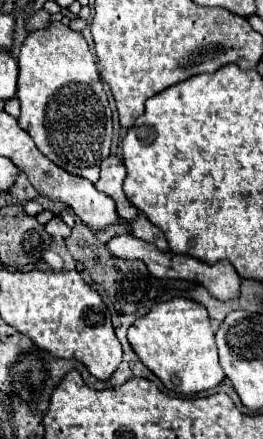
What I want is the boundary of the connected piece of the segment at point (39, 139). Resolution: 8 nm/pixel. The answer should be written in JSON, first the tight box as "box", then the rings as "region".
{"box":[17,21,113,183],"region":[[[55,21],[49,27],[37,29],[27,35],[27,39],[21,45],[17,61],[19,61],[17,97],[21,101],[19,125],[33,137],[39,151],[43,151],[43,155],[47,155],[55,165],[95,183],[99,179],[99,165],[109,155],[113,125],[109,101],[85,37],[65,27],[61,21]]]}

